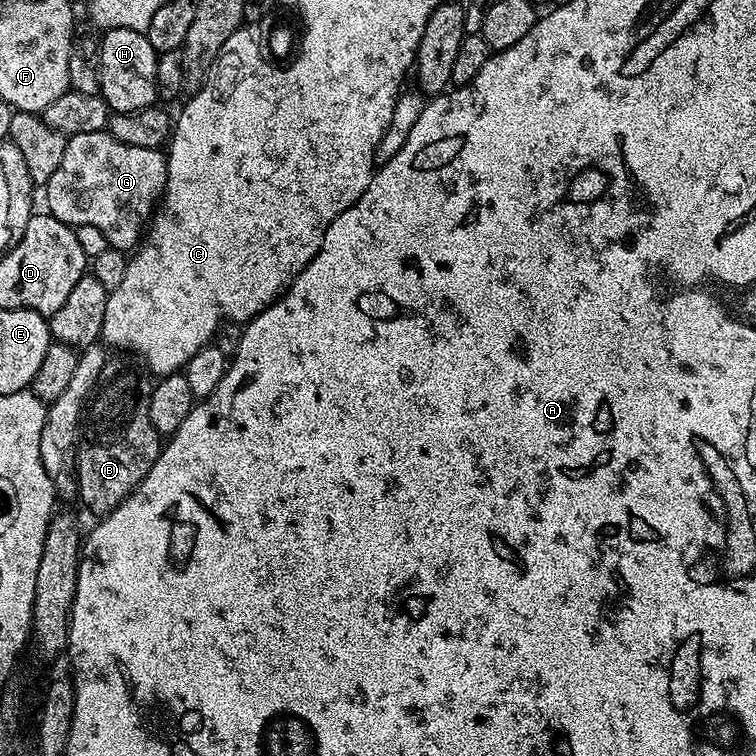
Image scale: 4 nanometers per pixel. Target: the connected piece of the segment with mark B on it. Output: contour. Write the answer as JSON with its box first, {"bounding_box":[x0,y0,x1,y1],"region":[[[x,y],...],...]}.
{"bounding_box":[76,359,162,518],"region":[[[109,359],[104,365],[104,375],[100,378],[98,387],[93,391],[90,397],[90,403],[87,405],[86,411],[82,417],[82,427],[80,429],[80,443],[76,449],[76,486],[78,489],[78,500],[81,500],[90,511],[93,517],[103,518],[108,513],[113,512],[124,501],[128,495],[139,486],[142,478],[146,478],[146,474],[150,470],[150,466],[154,466],[156,459],[160,457],[160,449],[162,447],[162,437],[156,431],[154,422],[150,422],[150,394],[152,393],[153,377],[147,371],[139,372],[136,368],[127,368],[120,360]]]}

